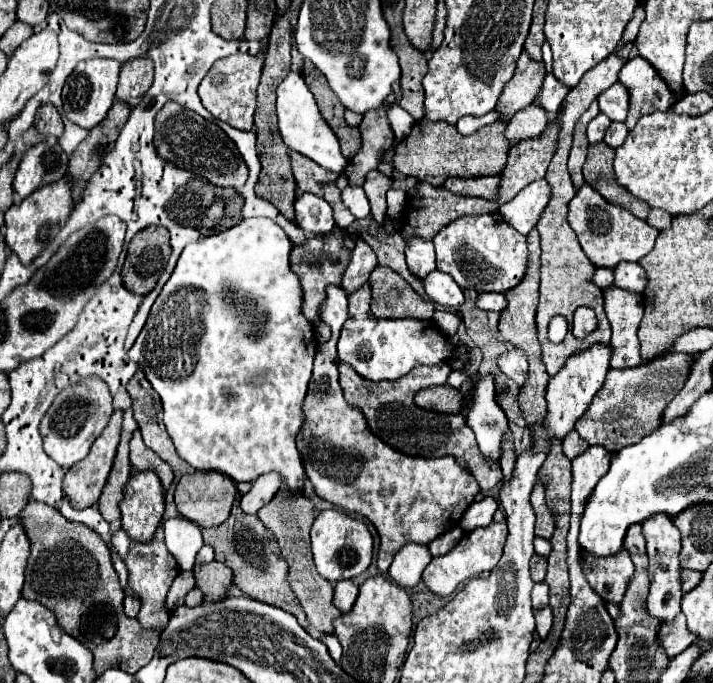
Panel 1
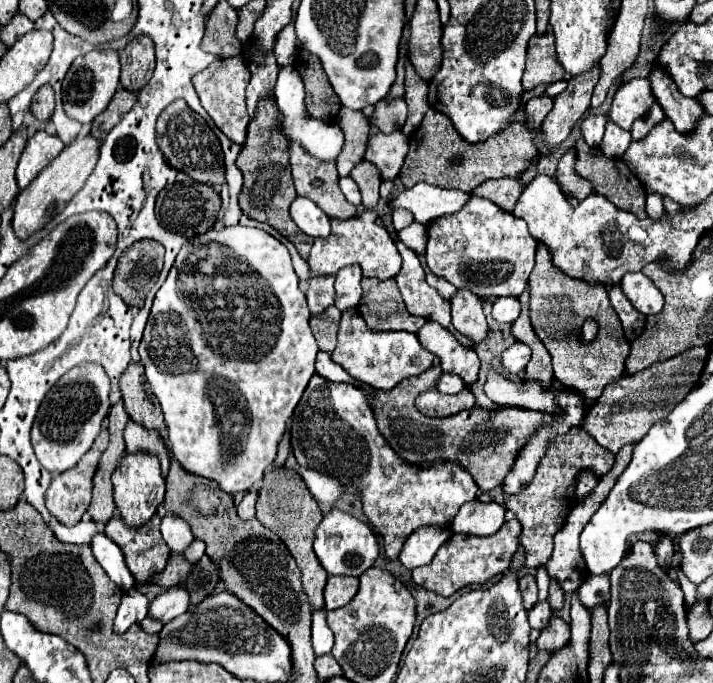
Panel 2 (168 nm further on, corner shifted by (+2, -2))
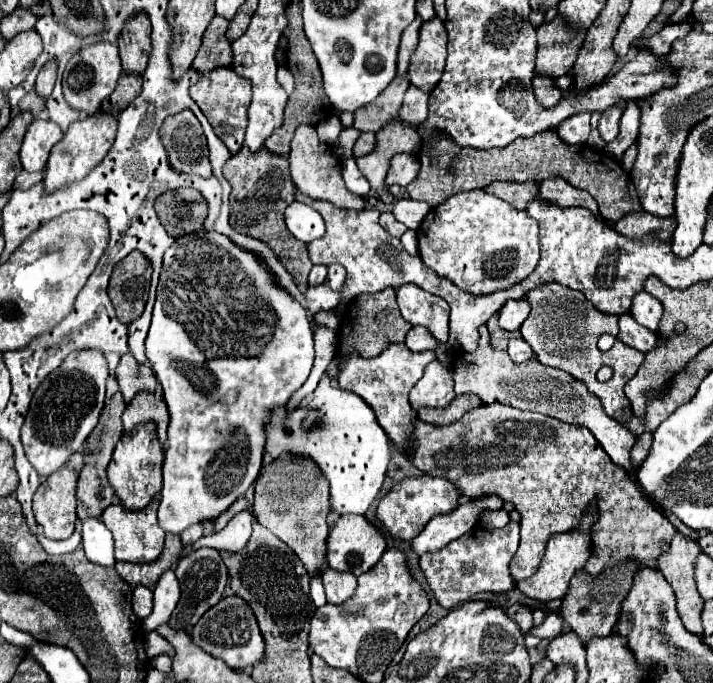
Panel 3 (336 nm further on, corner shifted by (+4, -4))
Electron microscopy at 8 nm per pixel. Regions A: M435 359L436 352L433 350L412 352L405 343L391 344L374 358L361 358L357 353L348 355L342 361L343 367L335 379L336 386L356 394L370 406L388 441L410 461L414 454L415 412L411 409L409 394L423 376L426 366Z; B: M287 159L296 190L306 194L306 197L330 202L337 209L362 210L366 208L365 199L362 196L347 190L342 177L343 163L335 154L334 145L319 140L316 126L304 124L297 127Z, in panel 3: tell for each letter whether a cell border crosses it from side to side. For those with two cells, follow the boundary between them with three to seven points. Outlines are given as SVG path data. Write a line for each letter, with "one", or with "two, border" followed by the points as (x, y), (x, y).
A: one
B: one

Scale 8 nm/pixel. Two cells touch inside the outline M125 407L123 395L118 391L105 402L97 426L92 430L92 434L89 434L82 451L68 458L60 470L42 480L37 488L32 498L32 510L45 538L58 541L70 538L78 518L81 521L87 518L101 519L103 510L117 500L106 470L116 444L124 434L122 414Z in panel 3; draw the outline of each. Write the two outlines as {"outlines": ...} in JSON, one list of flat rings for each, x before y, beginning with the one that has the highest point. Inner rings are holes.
{"outlines":[[[118,391,109,401,105,402,104,410,101,412,97,426,92,430,92,434,89,434,87,441,82,447,84,466,78,473,79,478,76,487,76,514,81,521,87,518,101,519,103,510,117,500,115,489,109,483,106,470,113,457,116,444,124,434,122,414,125,407,126,403,123,395]],[[78,451,68,458,65,465,60,470,56,470,46,479,42,480,41,485,36,490,32,498,32,510,34,518,42,529,43,536,51,540,66,540,73,534,75,522,78,516,76,514,77,498,76,487,81,468,84,466,84,453]]]}

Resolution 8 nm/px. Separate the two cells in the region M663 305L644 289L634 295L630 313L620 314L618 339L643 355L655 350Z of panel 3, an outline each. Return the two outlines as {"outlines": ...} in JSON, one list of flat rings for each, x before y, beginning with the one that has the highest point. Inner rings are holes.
{"outlines":[[[645,289,638,291,637,295,634,295,630,314,641,326,652,330,656,335,658,334,663,315,663,305,658,298,653,298,653,295,648,294]],[[630,313,620,314,618,322,618,339,634,350,639,350,643,355,655,350,657,336,652,330,641,326]]]}

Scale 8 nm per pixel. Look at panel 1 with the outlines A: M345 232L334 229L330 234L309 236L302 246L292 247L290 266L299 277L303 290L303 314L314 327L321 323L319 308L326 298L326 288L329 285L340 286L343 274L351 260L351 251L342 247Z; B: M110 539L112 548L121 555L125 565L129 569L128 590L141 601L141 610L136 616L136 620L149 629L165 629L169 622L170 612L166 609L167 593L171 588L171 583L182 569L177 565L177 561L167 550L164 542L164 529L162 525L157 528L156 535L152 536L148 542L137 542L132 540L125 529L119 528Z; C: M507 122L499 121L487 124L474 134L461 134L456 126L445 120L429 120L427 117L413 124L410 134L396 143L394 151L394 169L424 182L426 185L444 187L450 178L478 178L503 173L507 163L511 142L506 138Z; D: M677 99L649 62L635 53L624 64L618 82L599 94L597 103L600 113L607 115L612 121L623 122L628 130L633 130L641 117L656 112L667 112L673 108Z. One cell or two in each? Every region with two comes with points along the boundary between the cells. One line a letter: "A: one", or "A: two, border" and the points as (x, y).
A: one
B: one
C: one
D: two, border (618, 81), (626, 88), (629, 97), (629, 107), (624, 123)

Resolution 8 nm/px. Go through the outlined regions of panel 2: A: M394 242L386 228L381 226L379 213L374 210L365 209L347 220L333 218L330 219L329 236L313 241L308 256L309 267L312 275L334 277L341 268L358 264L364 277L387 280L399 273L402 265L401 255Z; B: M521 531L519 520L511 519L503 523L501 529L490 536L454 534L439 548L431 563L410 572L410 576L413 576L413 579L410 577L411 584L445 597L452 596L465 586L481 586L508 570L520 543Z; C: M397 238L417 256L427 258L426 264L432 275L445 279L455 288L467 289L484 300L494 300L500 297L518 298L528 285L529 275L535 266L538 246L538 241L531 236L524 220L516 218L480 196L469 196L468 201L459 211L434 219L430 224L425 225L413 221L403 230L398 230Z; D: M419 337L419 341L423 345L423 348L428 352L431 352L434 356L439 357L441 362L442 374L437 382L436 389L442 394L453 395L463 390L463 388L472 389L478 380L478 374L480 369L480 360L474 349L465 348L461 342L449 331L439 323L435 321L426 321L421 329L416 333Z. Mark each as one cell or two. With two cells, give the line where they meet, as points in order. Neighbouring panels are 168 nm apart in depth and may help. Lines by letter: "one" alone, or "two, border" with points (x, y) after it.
A: one
B: one
C: two, border (427, 225), (425, 231), (427, 236), (425, 255)
D: two, border (444, 373), (456, 373), (466, 386)

